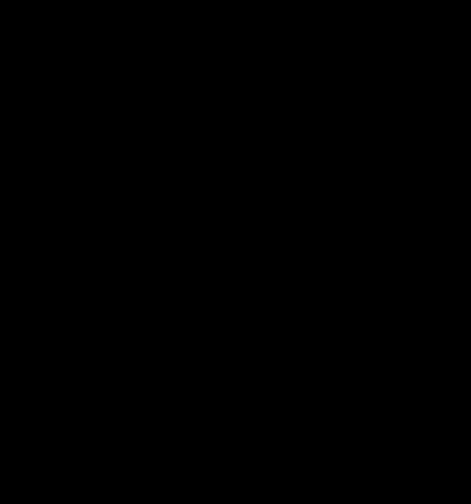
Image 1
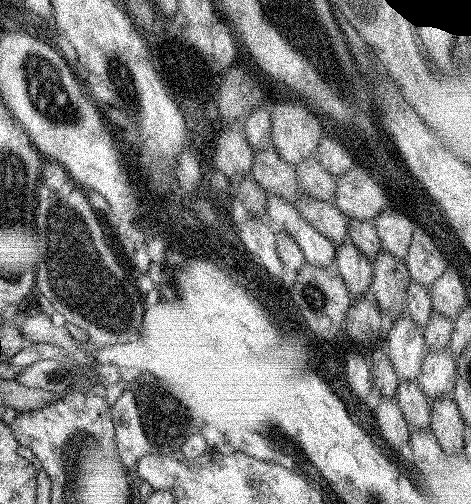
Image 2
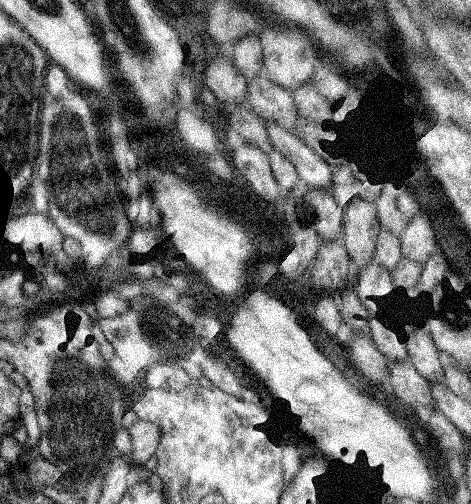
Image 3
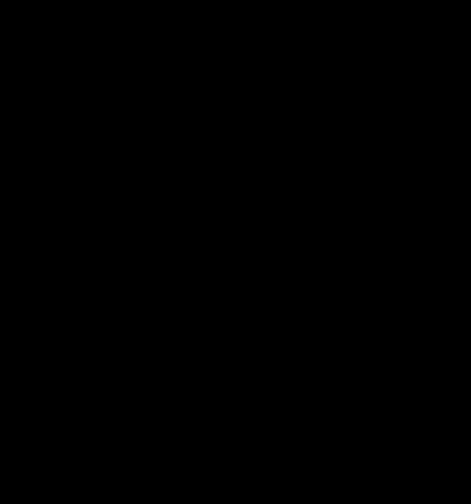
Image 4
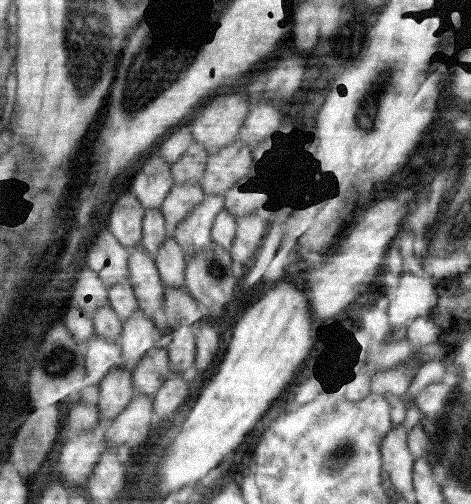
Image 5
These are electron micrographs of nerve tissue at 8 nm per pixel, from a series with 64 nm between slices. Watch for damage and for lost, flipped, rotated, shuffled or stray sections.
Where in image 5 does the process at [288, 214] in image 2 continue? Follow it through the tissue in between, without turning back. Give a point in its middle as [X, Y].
[192, 236]

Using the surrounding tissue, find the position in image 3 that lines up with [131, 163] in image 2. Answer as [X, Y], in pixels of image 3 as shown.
[127, 70]

